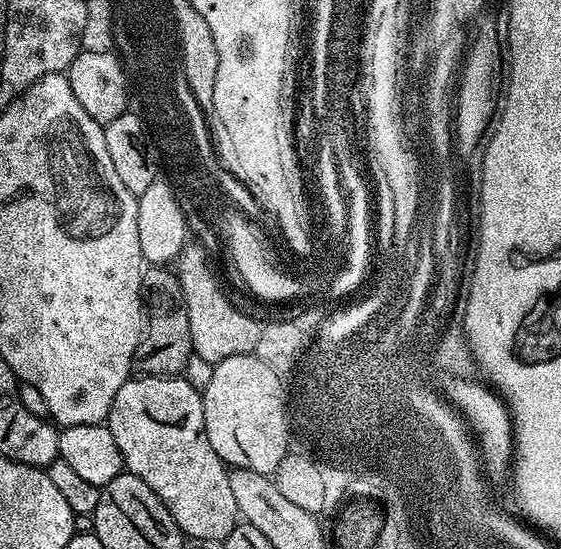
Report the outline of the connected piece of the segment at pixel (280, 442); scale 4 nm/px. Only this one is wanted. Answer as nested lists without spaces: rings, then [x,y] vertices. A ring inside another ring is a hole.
[[[244,353],[243,355],[235,355],[231,359],[223,359],[213,365],[213,374],[211,381],[203,390],[203,419],[205,420],[205,430],[207,431],[207,439],[211,439],[211,447],[215,447],[215,451],[220,455],[221,460],[226,466],[234,469],[246,469],[247,471],[259,471],[266,475],[276,474],[279,463],[283,463],[285,454],[290,452],[289,433],[291,437],[291,421],[287,416],[287,397],[285,401],[285,393],[281,390],[282,378],[275,371],[271,371],[271,367],[267,367],[267,363],[263,363],[253,353]]]

